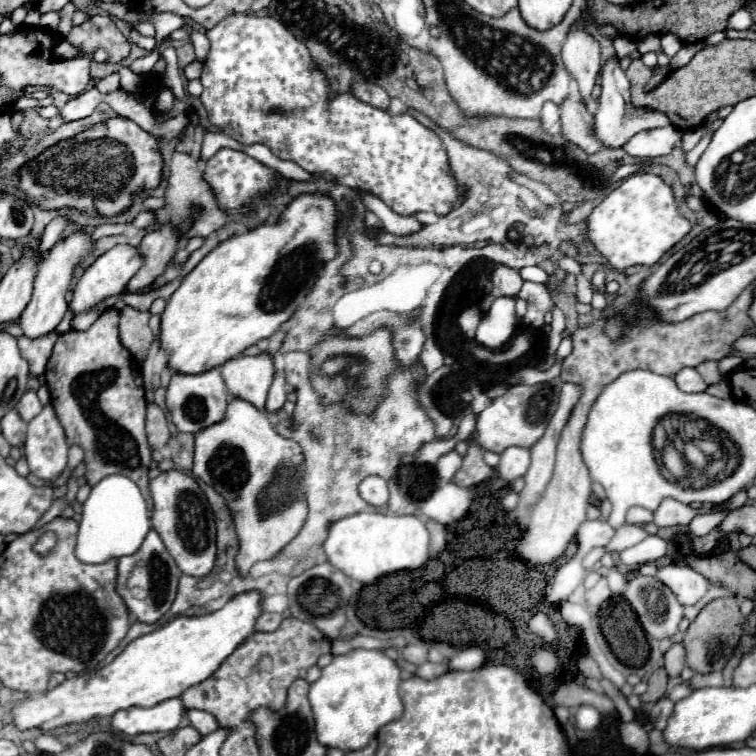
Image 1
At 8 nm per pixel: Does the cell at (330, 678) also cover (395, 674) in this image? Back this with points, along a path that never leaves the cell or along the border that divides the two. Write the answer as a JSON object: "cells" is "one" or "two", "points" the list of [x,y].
{"cells":"one","points":[[362,675]]}

